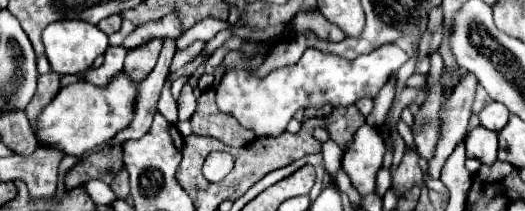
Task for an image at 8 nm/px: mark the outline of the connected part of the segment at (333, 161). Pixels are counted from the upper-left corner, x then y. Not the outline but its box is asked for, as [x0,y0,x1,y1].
[322,139,342,175]

